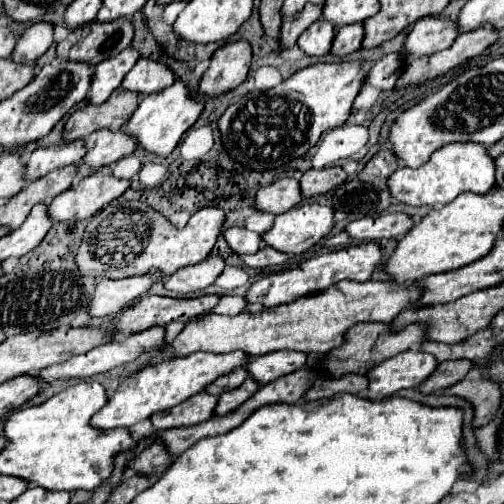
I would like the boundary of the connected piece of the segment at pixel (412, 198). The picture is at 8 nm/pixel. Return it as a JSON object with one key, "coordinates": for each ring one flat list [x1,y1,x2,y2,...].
{"coordinates":[[453,142,453,144,445,144,443,148,439,148,437,152,433,152,433,158,429,162,425,162,419,168,409,168,403,166,399,168,391,178,389,178,389,190,393,194,395,200,411,204,411,206,445,206,449,202,453,202,453,198,457,198,457,194,461,192,479,192,485,194,495,186,495,158,489,156,487,148,483,144,477,142]]}

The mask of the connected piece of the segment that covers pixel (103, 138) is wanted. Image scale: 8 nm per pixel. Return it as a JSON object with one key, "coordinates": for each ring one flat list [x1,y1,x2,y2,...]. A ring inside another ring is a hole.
{"coordinates":[[97,130,89,138,85,138,85,150,87,154,79,160,77,168,85,164,91,168,91,172,97,172,101,166,115,164,123,156,133,154,137,150,137,142,133,142,133,138,129,138,121,130]]}

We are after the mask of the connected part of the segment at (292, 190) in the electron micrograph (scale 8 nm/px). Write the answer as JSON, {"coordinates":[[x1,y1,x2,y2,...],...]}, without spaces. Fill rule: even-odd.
{"coordinates":[[279,178,273,184,261,188,257,192,257,208,271,214,283,214,285,210,291,210,303,200,299,180,295,178]]}

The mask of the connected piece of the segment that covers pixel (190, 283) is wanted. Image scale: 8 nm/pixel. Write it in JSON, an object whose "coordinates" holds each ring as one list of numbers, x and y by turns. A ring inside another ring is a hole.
{"coordinates":[[209,256,205,262,199,262,197,266,185,266,177,270,177,274,165,278,165,288,181,294,203,290,217,280,223,268,225,260,221,256]]}

